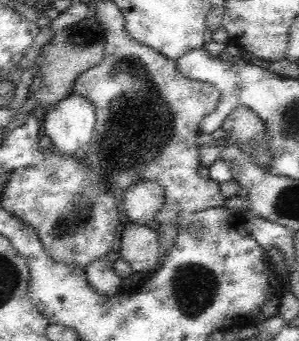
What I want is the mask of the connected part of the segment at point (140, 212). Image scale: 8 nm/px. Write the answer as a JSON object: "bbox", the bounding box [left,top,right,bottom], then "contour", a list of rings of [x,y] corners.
{"bbox":[121,179,165,226],"contour":[[[142,179],[134,183],[121,193],[126,216],[133,223],[153,226],[154,216],[165,202],[164,188],[155,180]]]}

